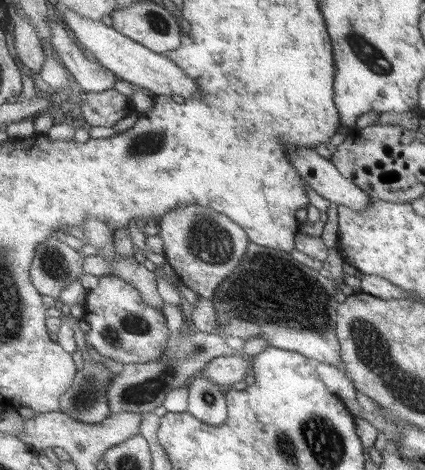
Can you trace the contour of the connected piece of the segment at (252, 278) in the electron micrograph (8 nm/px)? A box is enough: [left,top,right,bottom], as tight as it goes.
[211,241,346,371]

